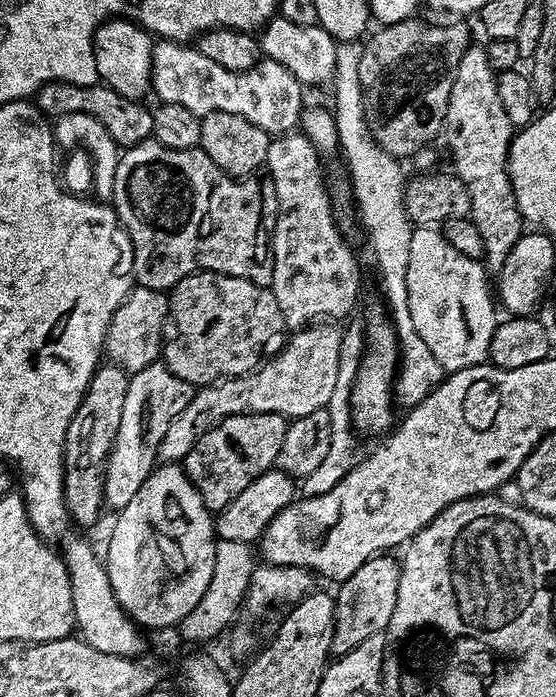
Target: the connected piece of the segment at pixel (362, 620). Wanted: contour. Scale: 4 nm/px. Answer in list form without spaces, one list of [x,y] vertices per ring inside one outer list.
[[[381,554],[371,556],[350,578],[339,581],[337,592],[334,592],[334,638],[332,639],[332,656],[345,656],[350,654],[366,638],[378,636],[389,631],[392,619],[394,618],[394,606],[398,602],[398,578],[400,577],[400,561],[395,555]]]

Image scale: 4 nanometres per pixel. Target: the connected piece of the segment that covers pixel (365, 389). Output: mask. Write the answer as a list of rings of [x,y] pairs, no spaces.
[[[381,314],[381,316],[372,316],[368,320],[368,340],[366,336],[366,347],[363,349],[362,355],[360,357],[360,369],[356,371],[356,377],[352,383],[352,398],[350,401],[350,420],[354,425],[355,431],[357,433],[363,434],[363,432],[380,432],[379,434],[384,434],[393,427],[394,419],[392,420],[392,406],[394,407],[394,381],[396,379],[396,374],[398,371],[398,345],[396,343],[396,330],[392,327],[389,317],[387,315]]]

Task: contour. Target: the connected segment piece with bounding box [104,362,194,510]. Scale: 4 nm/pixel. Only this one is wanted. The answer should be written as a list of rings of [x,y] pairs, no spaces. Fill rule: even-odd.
[[[157,362],[128,377],[128,389],[122,402],[121,421],[118,422],[116,436],[112,439],[112,448],[108,452],[108,461],[104,464],[104,503],[110,509],[125,508],[138,494],[142,482],[157,467],[160,443],[166,435],[166,426],[192,401],[193,385],[187,384]]]

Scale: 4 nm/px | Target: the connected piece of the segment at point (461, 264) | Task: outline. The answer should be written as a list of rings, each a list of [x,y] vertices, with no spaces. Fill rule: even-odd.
[[[413,227],[412,237],[410,238],[410,270],[406,270],[406,294],[408,295],[408,301],[410,302],[410,318],[414,322],[414,330],[418,330],[418,335],[422,338],[422,342],[426,342],[426,347],[430,350],[430,354],[434,354],[434,358],[438,358],[440,367],[444,369],[445,373],[451,374],[458,370],[466,370],[470,366],[478,366],[488,360],[490,338],[494,338],[494,330],[498,323],[498,315],[496,316],[498,308],[494,303],[494,292],[490,287],[490,282],[488,286],[487,274],[489,275],[486,271],[485,265],[481,263],[481,261],[466,258],[466,254],[462,254],[458,250],[454,250],[454,246],[450,246],[450,242],[446,242],[444,233],[439,227]]]

